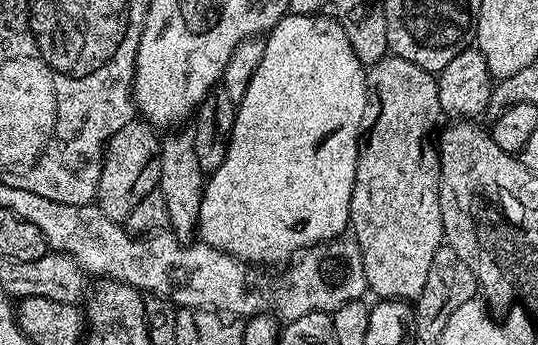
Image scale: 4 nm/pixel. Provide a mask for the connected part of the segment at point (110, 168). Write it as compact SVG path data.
M135 118L127 122L123 130L119 130L109 139L109 143L105 146L105 161L101 164L95 201L97 208L103 210L107 218L123 222L129 217L131 210L135 210L135 206L142 198L147 198L147 194L158 191L161 182L161 142L162 137L158 131L143 118Z

